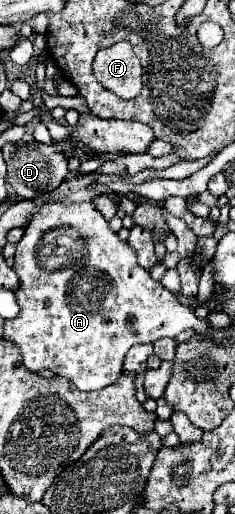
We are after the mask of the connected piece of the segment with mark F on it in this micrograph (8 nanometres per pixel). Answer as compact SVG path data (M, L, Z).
M117 42L99 50L93 62L93 76L97 82L123 100L131 100L139 94L141 74L141 62L129 42Z

